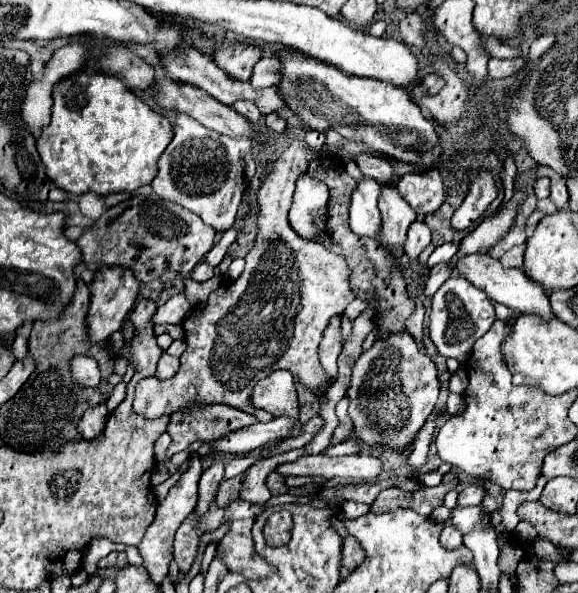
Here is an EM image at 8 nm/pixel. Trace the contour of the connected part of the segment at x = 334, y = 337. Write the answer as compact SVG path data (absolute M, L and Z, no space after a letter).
M342 315L334 317L334 321L328 325L330 329L322 337L320 351L318 351L320 363L326 369L326 373L332 377L332 381L338 379L338 365L336 365L336 361L338 361L338 355L342 351L342 335L340 335L342 325L340 323L342 323Z

